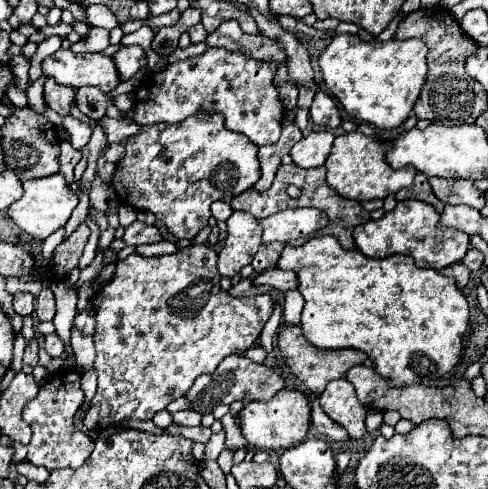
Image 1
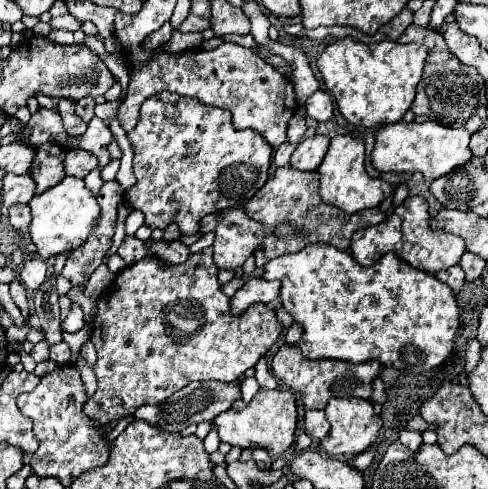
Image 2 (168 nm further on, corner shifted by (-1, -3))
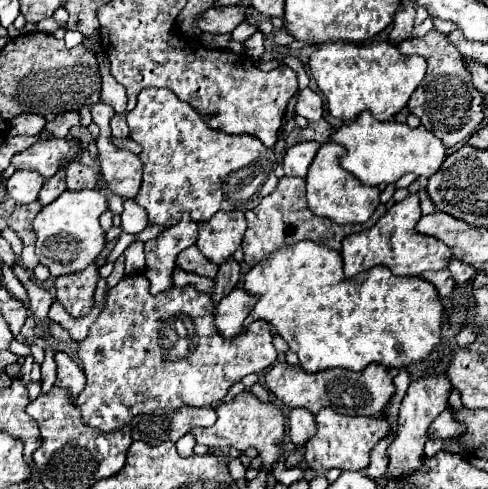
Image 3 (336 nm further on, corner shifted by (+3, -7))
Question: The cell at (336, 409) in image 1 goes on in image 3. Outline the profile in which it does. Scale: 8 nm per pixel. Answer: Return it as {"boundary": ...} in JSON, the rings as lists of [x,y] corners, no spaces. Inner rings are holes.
{"boundary":[[[322,408],[316,414],[316,424],[318,424],[318,432],[312,440],[308,440],[306,454],[304,454],[308,466],[316,472],[328,472],[330,468],[364,470],[370,462],[370,450],[390,430],[388,420],[384,420],[384,418],[346,416],[346,414],[334,412],[332,408]]]}

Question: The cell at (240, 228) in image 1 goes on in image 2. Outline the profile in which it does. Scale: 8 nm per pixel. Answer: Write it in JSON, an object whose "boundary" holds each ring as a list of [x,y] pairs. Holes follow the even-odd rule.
{"boundary":[[[228,208],[218,214],[214,236],[214,264],[224,270],[236,270],[254,254],[268,230],[264,224],[248,218],[242,208]]]}

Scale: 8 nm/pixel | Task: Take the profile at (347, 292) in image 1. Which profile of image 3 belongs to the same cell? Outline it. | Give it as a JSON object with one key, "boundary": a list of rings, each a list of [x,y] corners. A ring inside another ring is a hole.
{"boundary":[[[296,242],[270,254],[244,276],[244,290],[260,296],[258,304],[244,322],[244,328],[248,328],[254,320],[268,320],[274,324],[274,330],[288,342],[290,350],[298,354],[300,366],[306,372],[320,372],[328,368],[358,372],[370,362],[386,368],[406,368],[426,360],[440,342],[444,308],[432,284],[416,276],[394,276],[386,266],[374,266],[346,278],[342,272],[342,256],[336,250],[318,246],[316,242]]]}

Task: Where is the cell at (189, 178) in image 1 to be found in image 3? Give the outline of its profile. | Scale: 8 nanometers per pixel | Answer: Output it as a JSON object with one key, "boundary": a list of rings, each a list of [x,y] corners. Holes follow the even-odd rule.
{"boundary":[[[166,88],[142,90],[136,108],[128,114],[128,126],[130,138],[142,146],[138,158],[142,160],[144,176],[136,194],[136,202],[148,212],[148,224],[170,228],[182,218],[184,212],[190,214],[192,222],[210,220],[210,216],[214,216],[218,210],[248,212],[256,208],[260,198],[270,194],[278,182],[278,176],[274,174],[278,162],[272,148],[264,148],[264,144],[260,144],[260,140],[250,134],[226,134],[222,130],[212,130],[200,112],[178,100],[176,94]]]}

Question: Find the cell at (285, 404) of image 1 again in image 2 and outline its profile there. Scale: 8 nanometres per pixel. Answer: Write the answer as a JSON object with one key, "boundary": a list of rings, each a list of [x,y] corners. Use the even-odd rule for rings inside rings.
{"boundary":[[[260,388],[246,408],[242,410],[230,408],[228,412],[222,412],[220,416],[216,416],[214,426],[222,442],[230,446],[240,446],[240,448],[264,448],[270,454],[270,458],[276,458],[282,452],[286,452],[294,442],[296,416],[298,416],[296,400],[290,390]]]}

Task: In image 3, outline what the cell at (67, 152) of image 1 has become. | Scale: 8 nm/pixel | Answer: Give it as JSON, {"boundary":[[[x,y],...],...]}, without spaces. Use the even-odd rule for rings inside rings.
{"boundary":[[[70,162],[66,166],[66,184],[70,190],[94,188],[96,186],[96,174],[92,172],[92,168],[88,168],[80,162]]]}

